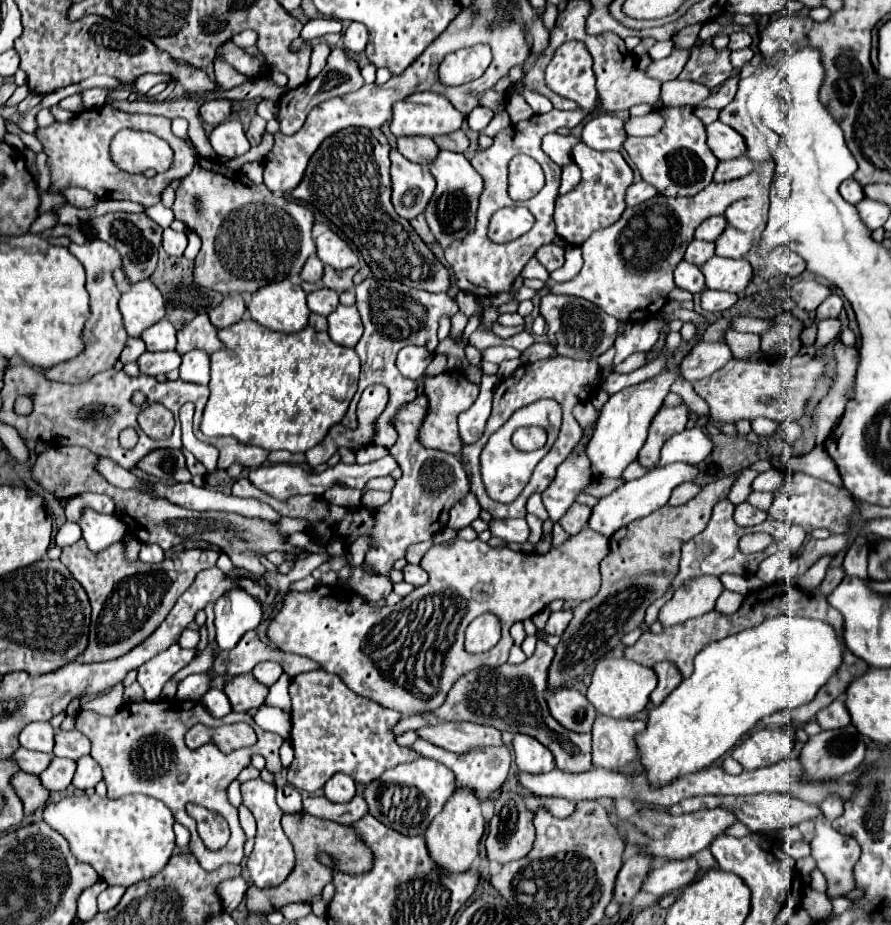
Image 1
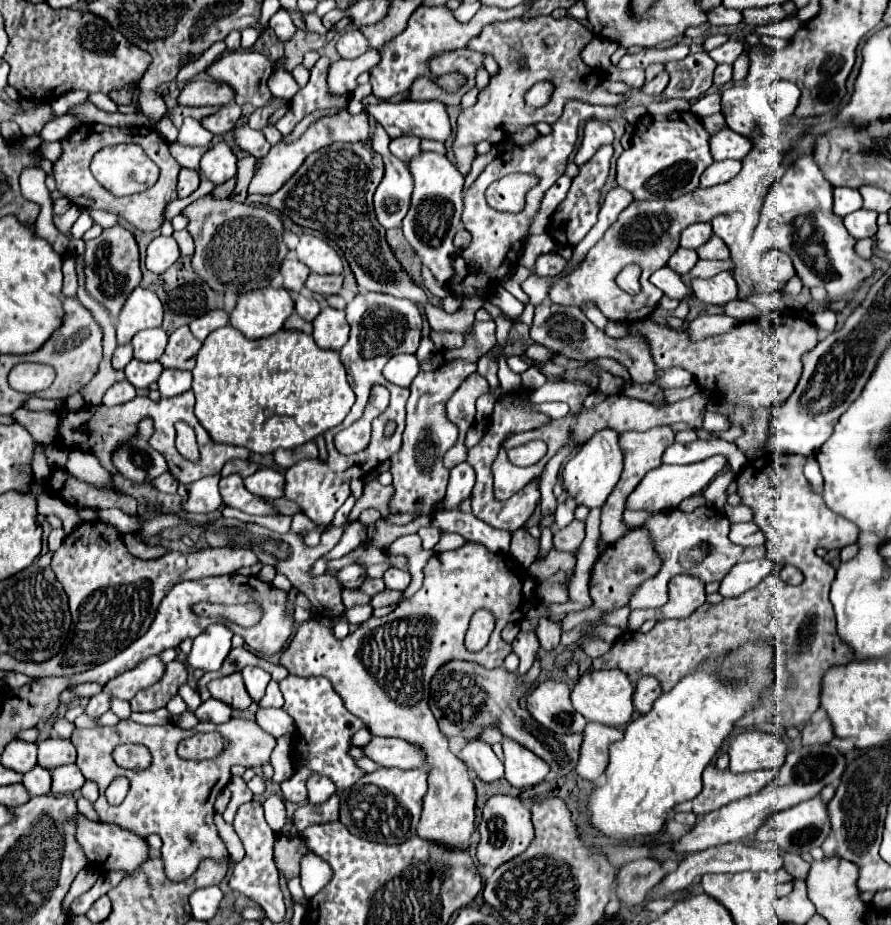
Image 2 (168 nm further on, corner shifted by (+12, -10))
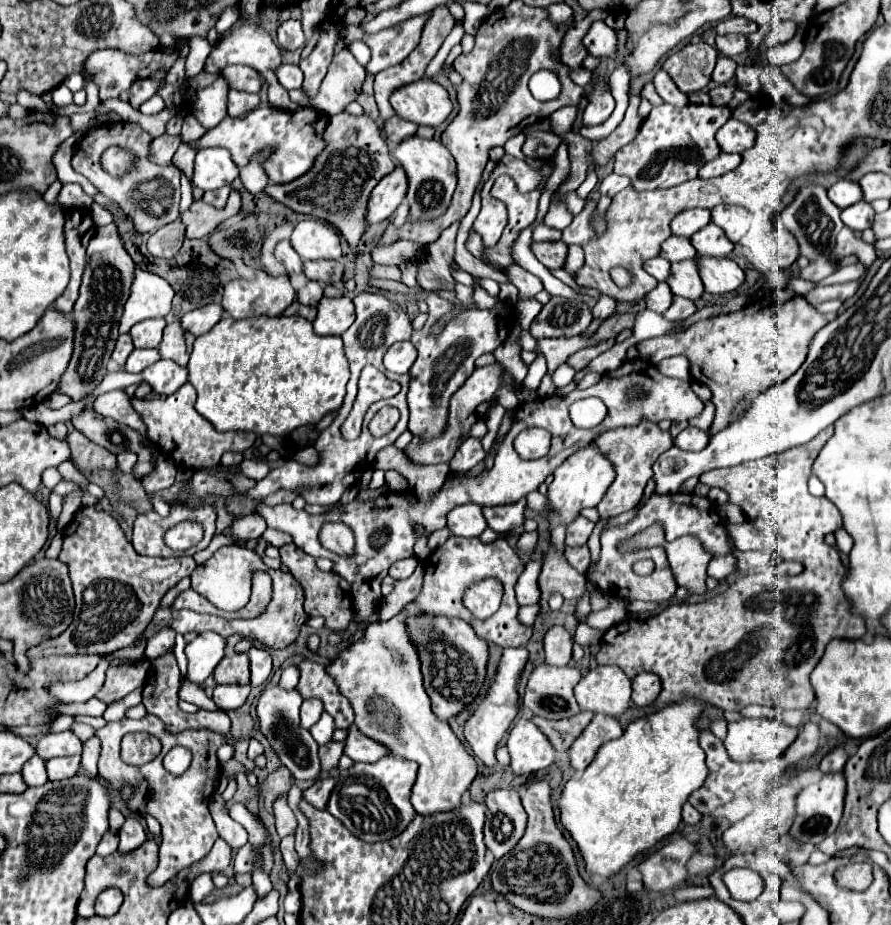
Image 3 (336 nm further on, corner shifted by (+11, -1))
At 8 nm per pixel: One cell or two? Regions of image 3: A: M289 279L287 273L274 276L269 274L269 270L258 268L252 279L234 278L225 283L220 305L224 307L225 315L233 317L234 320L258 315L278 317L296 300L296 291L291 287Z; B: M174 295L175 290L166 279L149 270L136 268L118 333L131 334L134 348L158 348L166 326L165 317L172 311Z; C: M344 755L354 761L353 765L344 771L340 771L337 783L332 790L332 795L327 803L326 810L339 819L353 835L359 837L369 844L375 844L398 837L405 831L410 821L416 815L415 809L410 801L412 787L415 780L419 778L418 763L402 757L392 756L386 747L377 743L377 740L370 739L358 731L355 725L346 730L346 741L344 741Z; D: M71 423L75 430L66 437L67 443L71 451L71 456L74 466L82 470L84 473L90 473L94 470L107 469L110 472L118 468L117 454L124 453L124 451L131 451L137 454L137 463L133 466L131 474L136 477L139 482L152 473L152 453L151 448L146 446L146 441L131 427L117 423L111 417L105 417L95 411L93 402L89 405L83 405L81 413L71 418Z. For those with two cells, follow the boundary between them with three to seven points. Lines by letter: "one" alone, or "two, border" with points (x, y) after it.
A: one
B: two, border (164, 318), (152, 317), (140, 320), (129, 330), (130, 333)
C: two, border (389, 755), (385, 755), (375, 761), (354, 762)
D: two, border (75, 430), (79, 430), (93, 442), (116, 454)

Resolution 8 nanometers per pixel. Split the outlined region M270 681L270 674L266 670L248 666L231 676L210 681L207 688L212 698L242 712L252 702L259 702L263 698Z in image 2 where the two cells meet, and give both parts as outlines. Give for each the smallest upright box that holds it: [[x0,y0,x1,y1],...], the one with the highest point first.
[[241,666,271,702],[207,672,253,712]]

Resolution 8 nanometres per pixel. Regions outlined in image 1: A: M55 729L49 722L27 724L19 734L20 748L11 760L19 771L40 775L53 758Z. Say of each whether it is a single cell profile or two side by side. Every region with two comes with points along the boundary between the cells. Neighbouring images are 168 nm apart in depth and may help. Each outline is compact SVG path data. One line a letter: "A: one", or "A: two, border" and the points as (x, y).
A: two, border (21, 747), (37, 751), (52, 755)

